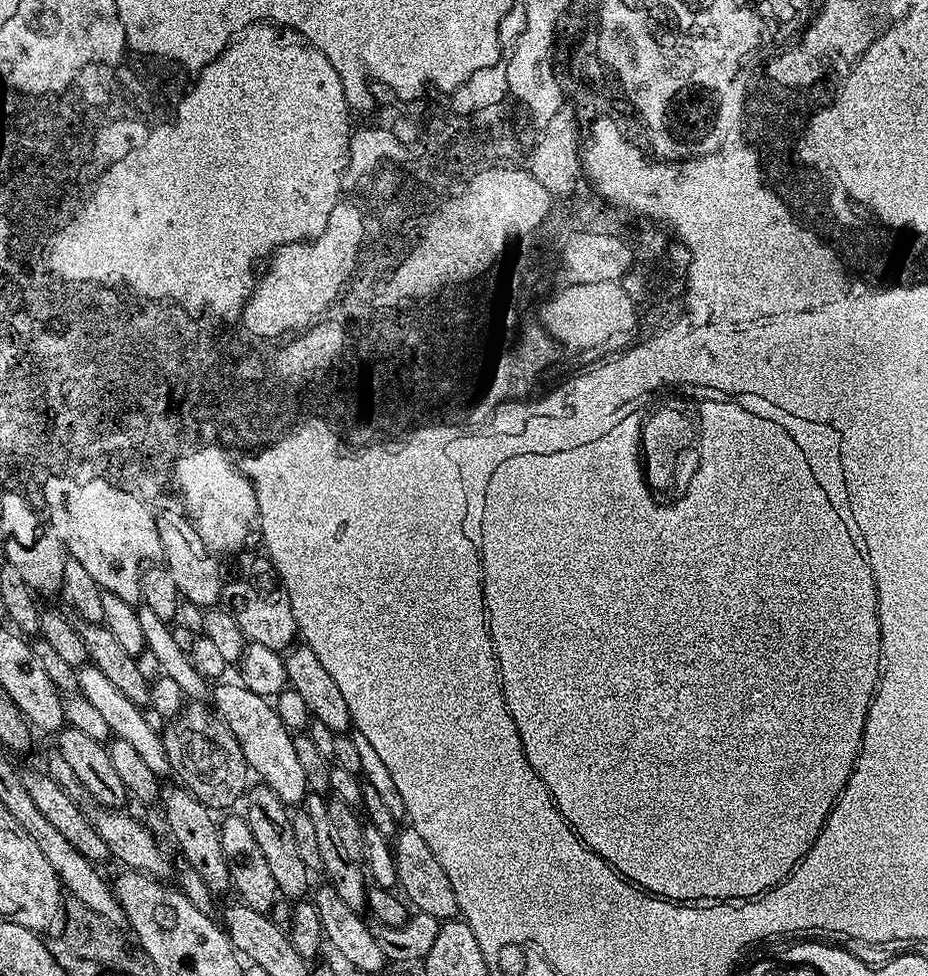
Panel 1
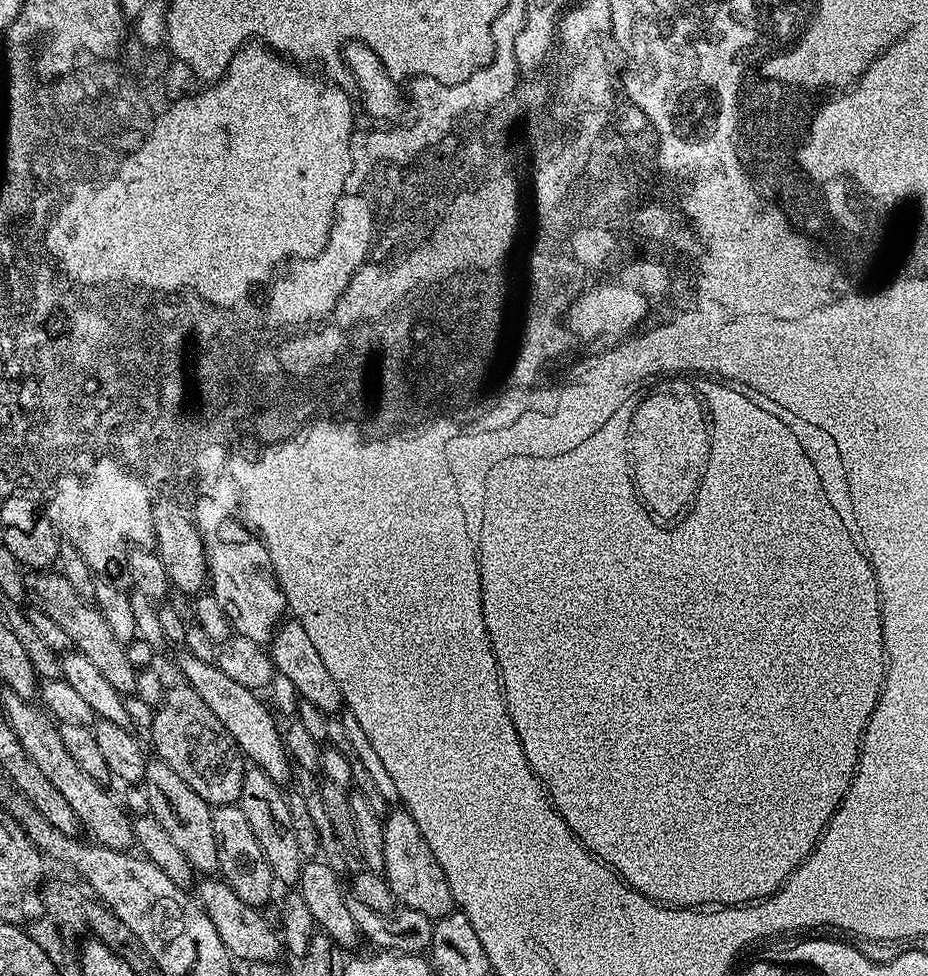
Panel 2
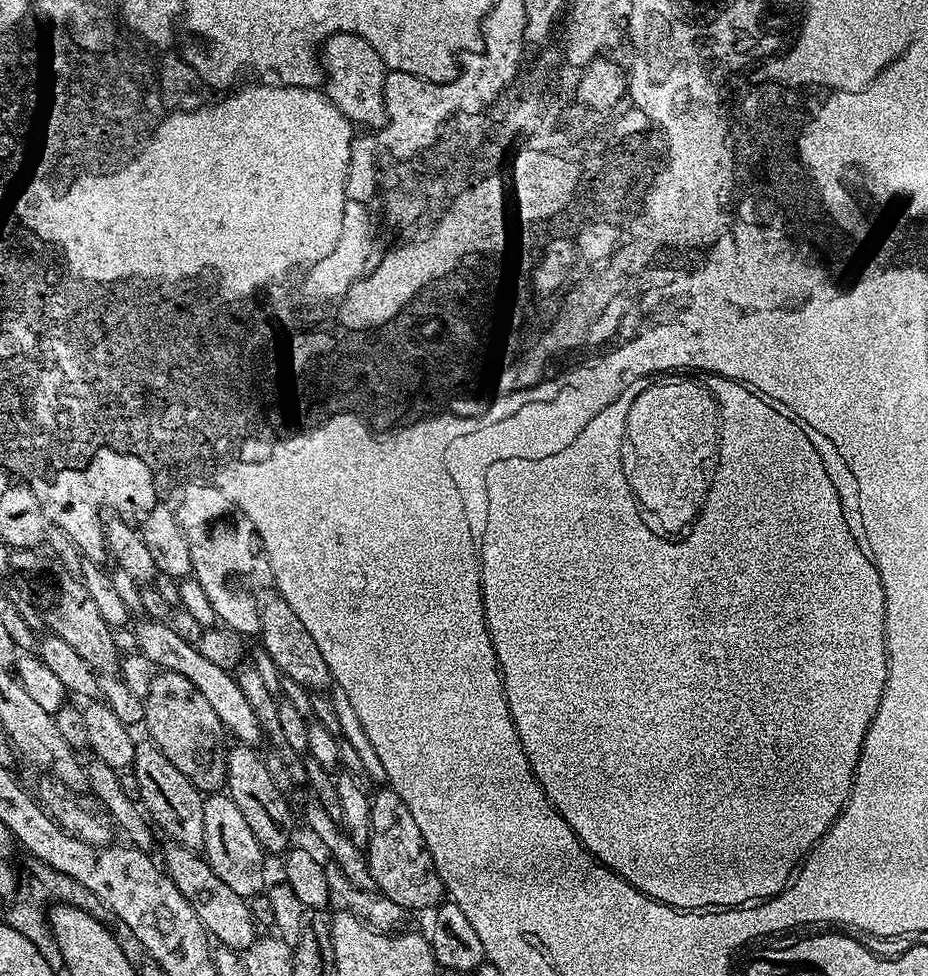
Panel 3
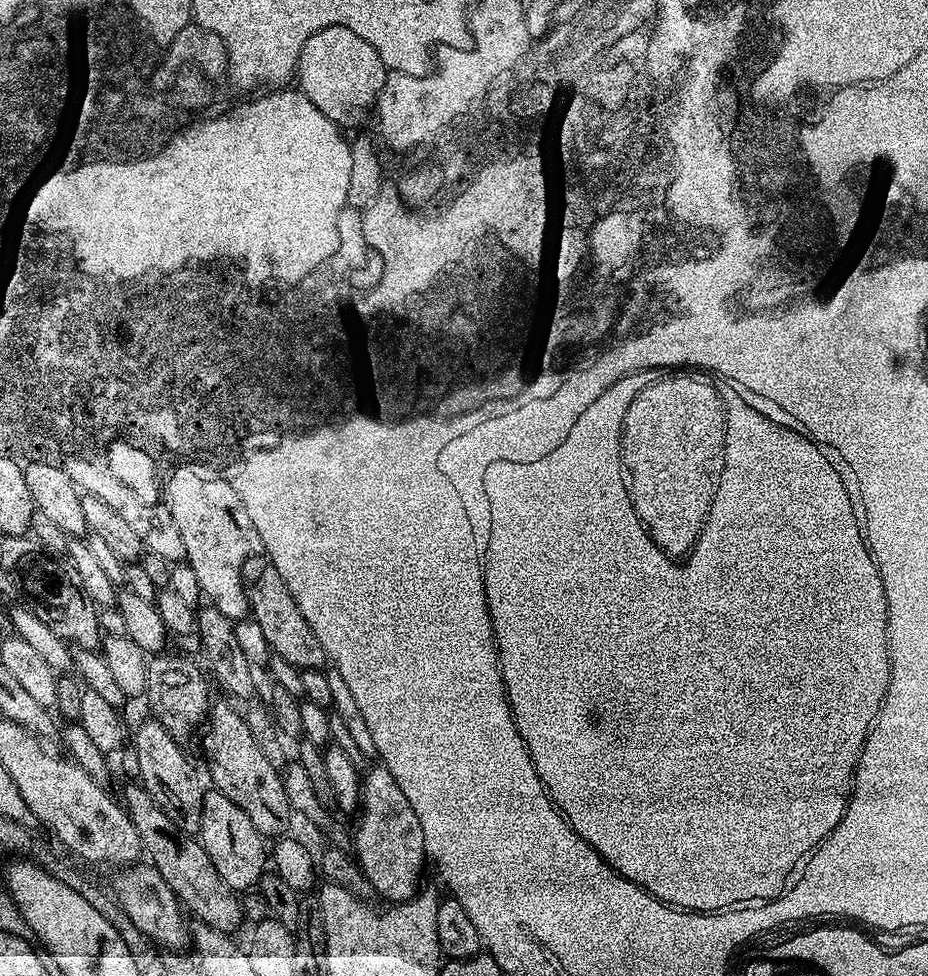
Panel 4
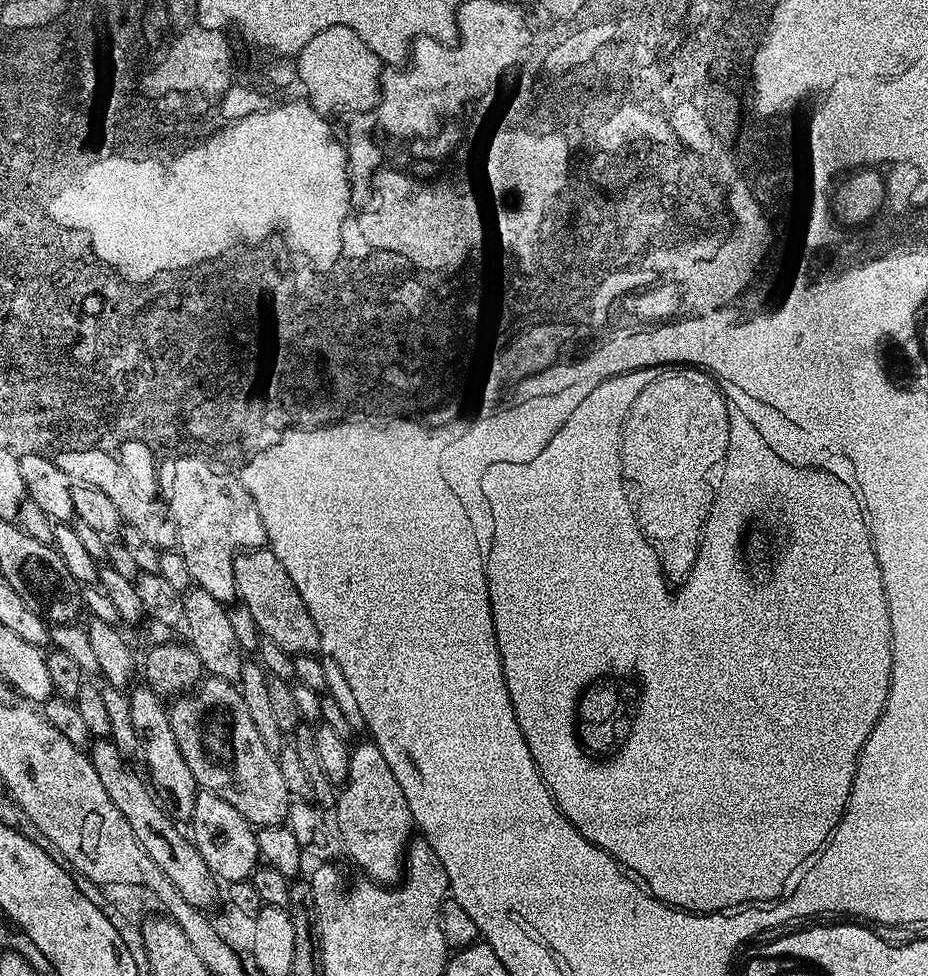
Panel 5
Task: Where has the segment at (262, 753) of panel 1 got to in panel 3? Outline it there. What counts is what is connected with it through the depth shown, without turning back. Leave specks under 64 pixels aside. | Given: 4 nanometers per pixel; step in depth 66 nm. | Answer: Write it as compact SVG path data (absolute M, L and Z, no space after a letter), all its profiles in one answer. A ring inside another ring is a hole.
M149 618L142 620L134 628L138 650L144 656L150 658L159 669L180 673L185 678L188 678L190 682L193 682L194 686L202 692L206 701L210 703L225 729L231 735L233 733L239 739L237 740L239 743L246 746L257 745L257 741L263 737L263 728L258 722L253 707L250 706L250 702L247 701L241 687L238 686L235 677L227 669L207 660L197 645L186 642L169 623Z

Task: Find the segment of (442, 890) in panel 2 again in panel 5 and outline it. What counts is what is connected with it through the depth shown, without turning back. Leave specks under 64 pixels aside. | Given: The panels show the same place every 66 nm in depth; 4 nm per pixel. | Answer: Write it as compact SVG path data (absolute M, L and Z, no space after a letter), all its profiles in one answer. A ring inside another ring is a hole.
M371 742L360 744L349 751L350 770L336 798L335 831L343 851L361 868L367 879L385 886L392 886L404 875L404 861L414 825L406 794L398 786L398 778L386 766L382 750Z

